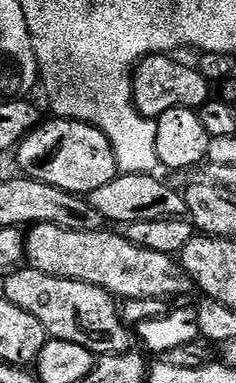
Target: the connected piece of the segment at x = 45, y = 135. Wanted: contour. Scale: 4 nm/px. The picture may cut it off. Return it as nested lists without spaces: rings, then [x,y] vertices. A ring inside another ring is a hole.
[[[44,119],[19,143],[18,171],[22,175],[76,194],[89,194],[120,175],[113,146],[101,130],[79,120],[50,119]]]

